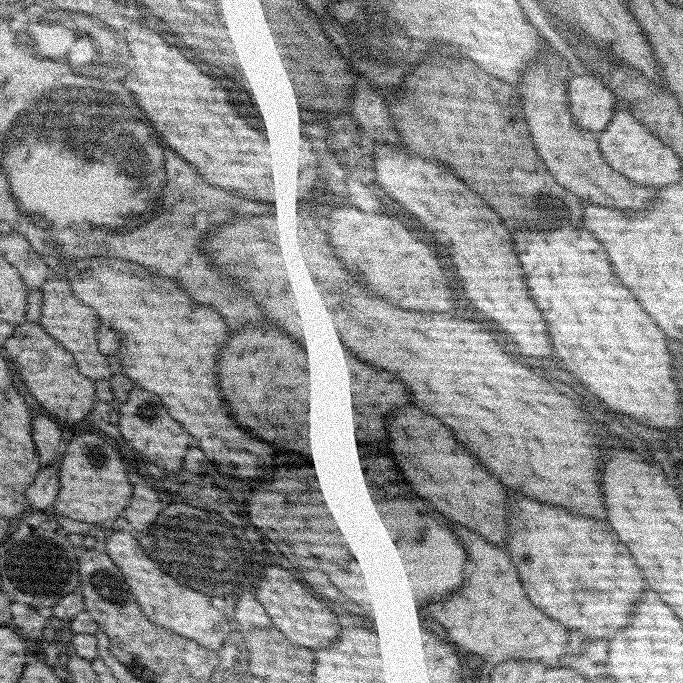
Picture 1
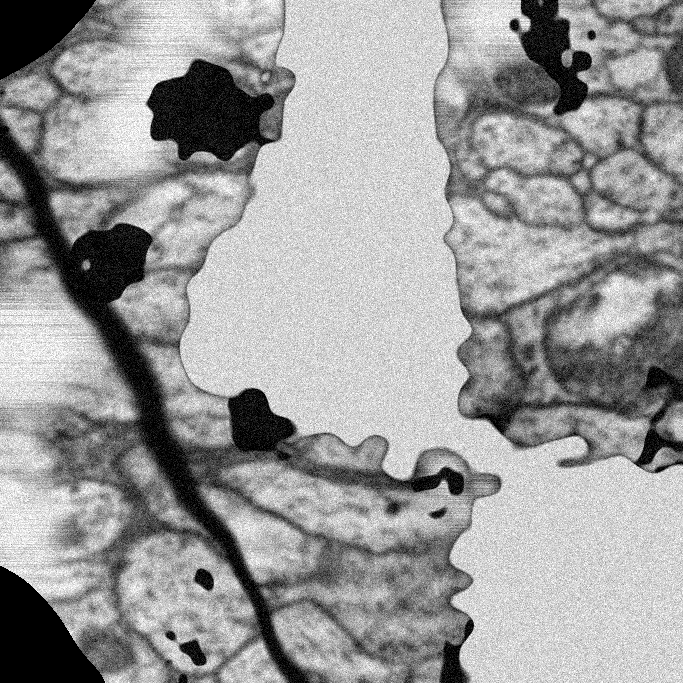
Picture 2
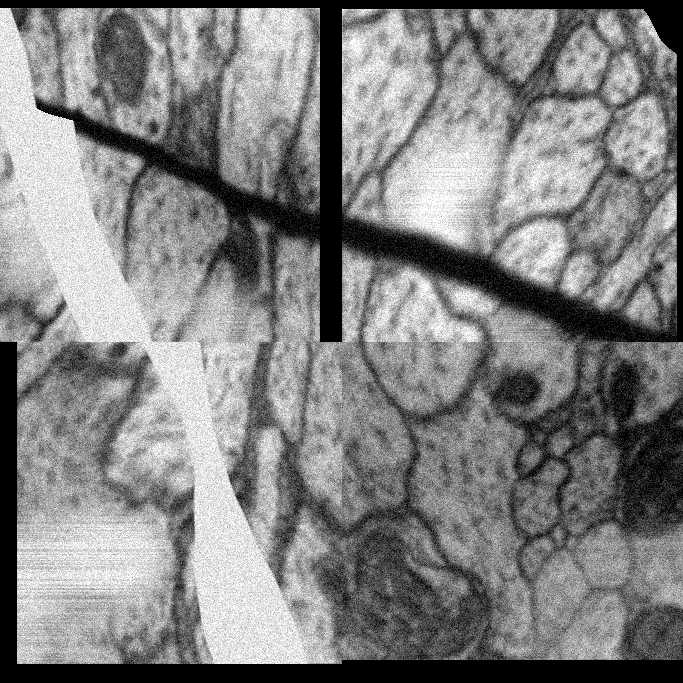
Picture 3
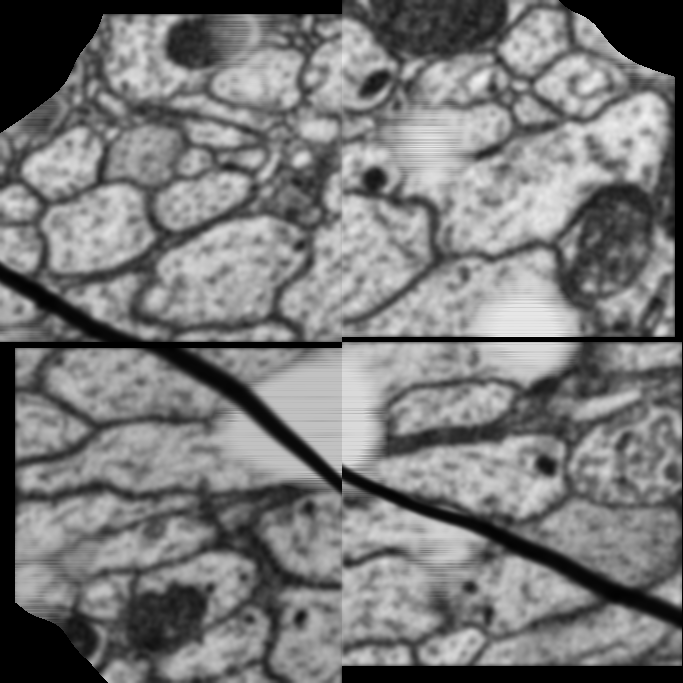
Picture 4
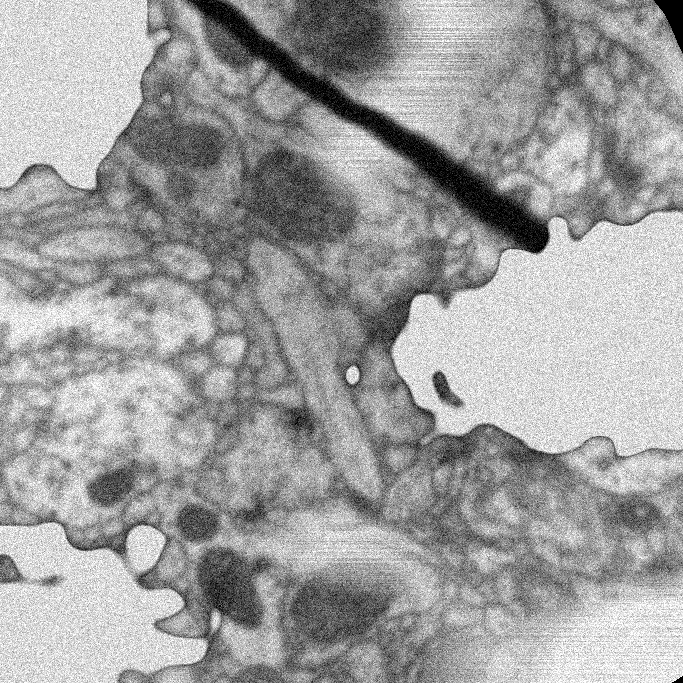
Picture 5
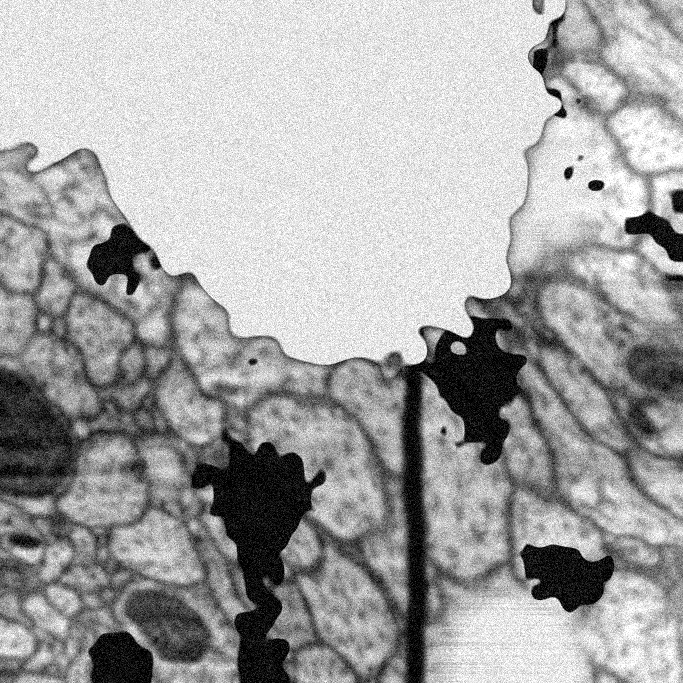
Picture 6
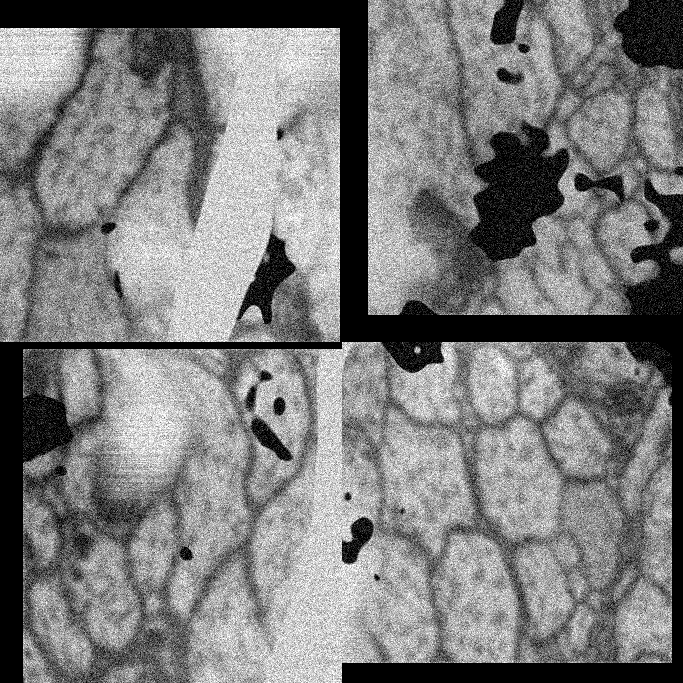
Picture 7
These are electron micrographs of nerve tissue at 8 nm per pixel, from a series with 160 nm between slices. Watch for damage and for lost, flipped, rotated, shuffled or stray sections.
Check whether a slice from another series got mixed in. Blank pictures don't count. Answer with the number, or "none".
5

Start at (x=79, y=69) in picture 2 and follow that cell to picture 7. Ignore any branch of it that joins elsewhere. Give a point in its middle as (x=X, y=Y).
(x=579, y=444)

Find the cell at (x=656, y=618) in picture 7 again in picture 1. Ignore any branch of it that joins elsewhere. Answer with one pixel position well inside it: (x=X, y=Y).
(x=169, y=604)

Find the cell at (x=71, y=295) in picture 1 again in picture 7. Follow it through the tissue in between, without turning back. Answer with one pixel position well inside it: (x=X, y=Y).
(x=599, y=127)

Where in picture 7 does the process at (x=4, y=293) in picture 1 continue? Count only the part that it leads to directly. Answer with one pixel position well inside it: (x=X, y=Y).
(x=623, y=233)

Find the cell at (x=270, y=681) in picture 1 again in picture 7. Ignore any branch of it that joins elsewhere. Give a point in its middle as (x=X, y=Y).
(x=591, y=514)

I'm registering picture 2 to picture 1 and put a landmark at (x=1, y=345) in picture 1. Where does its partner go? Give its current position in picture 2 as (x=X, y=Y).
(x=578, y=141)

